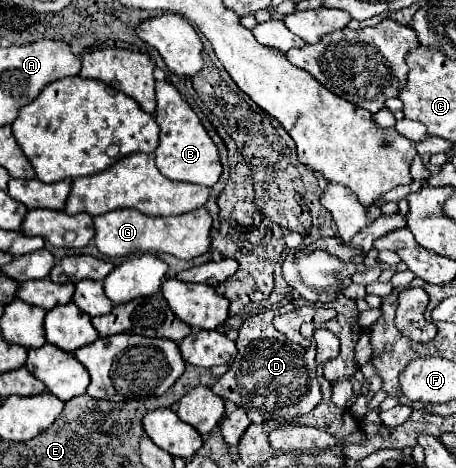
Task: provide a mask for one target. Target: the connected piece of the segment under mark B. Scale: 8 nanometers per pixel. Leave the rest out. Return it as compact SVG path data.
M156 81L156 123L160 127L160 145L154 151L158 171L170 181L186 181L204 187L212 187L222 173L222 165L218 159L218 149L210 135L206 133L198 115L190 109L190 105L182 99L174 85L166 81Z

